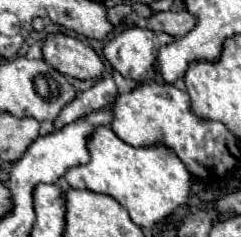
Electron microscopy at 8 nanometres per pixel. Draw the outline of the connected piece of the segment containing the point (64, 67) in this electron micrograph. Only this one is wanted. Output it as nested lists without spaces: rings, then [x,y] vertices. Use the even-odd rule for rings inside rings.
[[[57,33],[43,43],[43,59],[59,73],[75,79],[97,79],[105,71],[99,55],[79,39]]]

